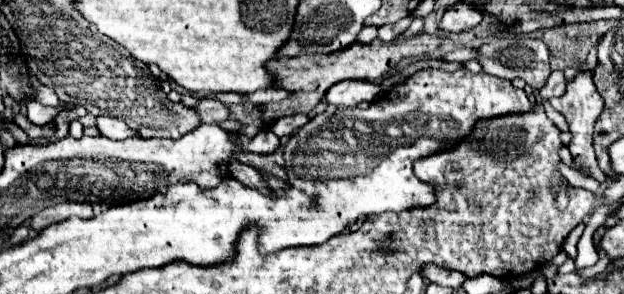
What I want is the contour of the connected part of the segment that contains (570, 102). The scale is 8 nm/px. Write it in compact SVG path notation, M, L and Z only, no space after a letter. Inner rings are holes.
M590 72L578 74L572 82L568 82L564 96L554 98L554 100L548 100L548 102L568 120L568 130L572 132L572 140L568 144L568 148L570 148L570 152L574 156L574 166L572 168L586 172L588 176L592 176L600 184L606 182L606 174L598 168L598 162L596 162L596 156L594 156L594 148L592 148L594 122L596 122L596 118L600 116L600 112L604 108L604 100L602 100L602 96L598 94L598 90L596 90L596 86L592 82L592 74Z

